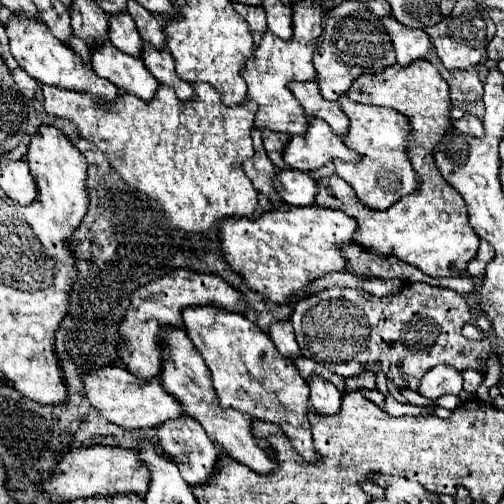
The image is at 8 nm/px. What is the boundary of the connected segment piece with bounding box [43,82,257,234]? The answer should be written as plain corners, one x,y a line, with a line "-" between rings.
199,82
193,84
193,90
197,96
191,102
179,102
175,92
167,90
163,84
151,102
143,102
137,96
133,98
131,94
123,92
111,108
95,108
91,98
79,96
79,92
63,92
61,88
43,86
43,98
45,112
49,116
65,118
77,124
79,134
107,156
111,168
123,178
123,182
159,202
161,210
175,228
205,234
215,222
223,218
247,218
257,208
257,192
241,166
243,160
251,158
255,152
251,130
257,104
255,100
247,98
239,108
229,108
221,102
213,86

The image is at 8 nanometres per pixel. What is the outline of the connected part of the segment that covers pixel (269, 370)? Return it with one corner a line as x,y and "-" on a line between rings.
195,306
183,310
187,336
201,352
219,396
221,406
237,408
257,420
277,424
291,438
305,460
319,460
309,426
309,386
299,376
293,360
283,358
273,340
243,314
233,314
215,306

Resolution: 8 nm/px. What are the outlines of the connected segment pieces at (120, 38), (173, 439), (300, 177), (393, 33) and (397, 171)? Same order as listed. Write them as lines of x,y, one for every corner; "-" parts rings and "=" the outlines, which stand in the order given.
123,12
123,16
111,16
109,24
111,24
111,44
129,56
141,58
143,40
141,40
129,12
=
183,414
177,420
169,420
163,422
159,426
157,432
159,444
163,448
163,452
167,452
169,456
173,456
175,464
181,470
181,476
187,484
197,486
197,484
207,484
213,476
217,476
217,464
219,464
219,448
215,446
215,442
211,442
211,438
207,438
205,430
187,414
=
281,170
279,176
279,194
291,206
311,206
317,196
317,180
311,174
301,170
=
383,18
383,24
395,44
395,52
397,52
397,62
401,66
409,66
415,60
425,58
429,52
433,52
433,42
429,38
429,34
425,30
413,30
413,28
405,28
403,24
399,24
399,20
395,18
=
347,96
339,102
343,112
351,120
349,134
345,136
345,142
349,148
359,152
361,162
351,164
351,162
341,162
335,160
335,174
341,176
359,196
361,204
373,210
387,210
393,206
399,198
415,192
419,188
419,176
413,170
407,154
407,142
411,134
411,124
407,116
389,110
389,108
379,108
379,106
365,106
365,104
355,104

